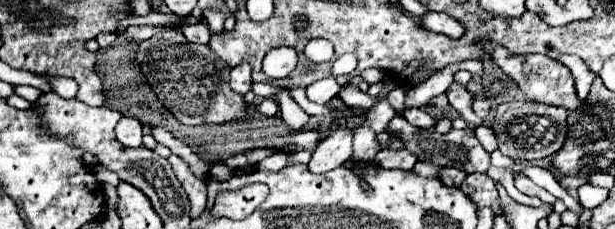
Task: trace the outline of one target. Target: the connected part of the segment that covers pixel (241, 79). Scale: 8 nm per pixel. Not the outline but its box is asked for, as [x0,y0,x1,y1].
[230,63,252,95]

